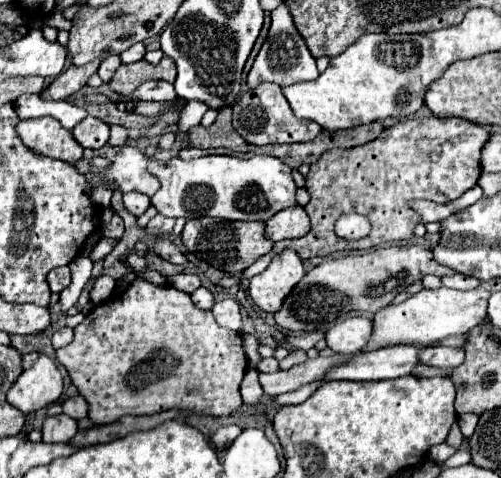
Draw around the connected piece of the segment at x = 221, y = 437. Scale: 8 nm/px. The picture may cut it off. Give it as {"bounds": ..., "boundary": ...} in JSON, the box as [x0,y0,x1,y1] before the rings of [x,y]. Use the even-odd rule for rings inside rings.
{"bounds":[211,426,241,448],"boundary":[[[223,426],[211,436],[211,442],[215,448],[227,448],[239,434],[241,434],[239,426]]]}

